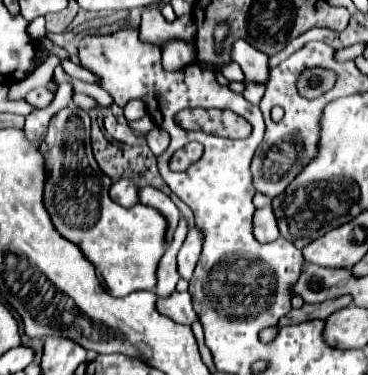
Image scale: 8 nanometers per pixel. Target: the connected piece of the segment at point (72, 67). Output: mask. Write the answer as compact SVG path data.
M70 60L62 61L61 65L72 79L80 79L84 82L98 85L99 80L97 80L97 77L92 72L85 70L85 68L74 64Z

